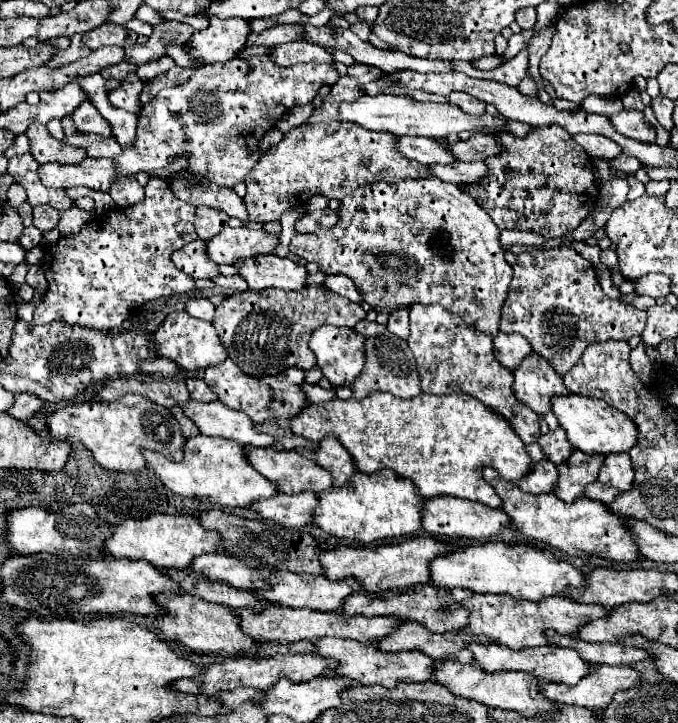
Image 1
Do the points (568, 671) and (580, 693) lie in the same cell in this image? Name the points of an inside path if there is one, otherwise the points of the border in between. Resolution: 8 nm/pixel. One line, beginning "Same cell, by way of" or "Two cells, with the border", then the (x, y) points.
Two cells, with the border (542, 682), (556, 682), (572, 686), (578, 684), (579, 680), (583, 678), (583, 676), (586, 676), (593, 669), (594, 665)

